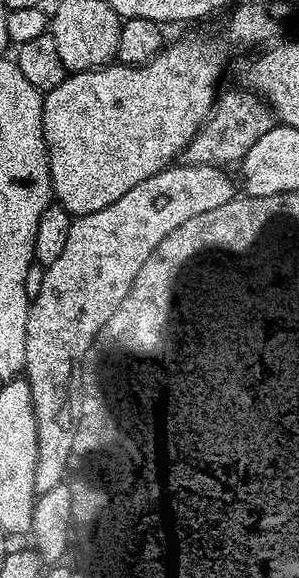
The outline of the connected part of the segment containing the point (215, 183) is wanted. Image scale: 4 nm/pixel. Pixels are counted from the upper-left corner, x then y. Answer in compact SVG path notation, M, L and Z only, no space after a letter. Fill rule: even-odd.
M174 163L169 167L162 169L156 175L152 175L148 179L144 179L144 183L136 183L136 187L132 187L132 191L124 191L124 195L120 195L120 199L116 199L116 203L108 203L108 207L104 207L100 211L92 211L91 213L83 213L75 216L71 220L68 227L68 240L64 242L61 254L56 259L56 263L45 266L46 274L44 275L44 283L40 283L40 295L36 295L30 302L30 310L28 311L28 323L26 324L26 338L24 339L24 351L26 359L24 362L24 380L30 384L30 394L32 395L32 403L34 404L34 414L38 420L38 450L36 451L36 483L35 490L38 493L44 491L52 491L52 487L63 484L67 480L68 470L70 467L70 452L72 451L72 439L74 434L71 426L68 424L61 425L58 420L62 417L62 412L66 409L66 396L70 393L70 376L75 376L76 366L86 356L86 352L92 347L92 343L96 339L96 335L104 327L104 323L108 323L108 319L112 319L112 315L116 311L116 307L120 307L120 303L124 303L124 299L128 295L128 291L132 287L132 283L136 279L136 275L140 275L140 267L144 267L146 260L150 258L156 251L156 247L160 247L160 243L164 239L168 239L168 235L172 235L172 231L176 231L176 227L180 227L180 223L188 223L188 219L196 219L196 215L204 215L204 211L213 211L215 207L220 207L224 203L233 201L236 196L236 181L226 174L225 168L217 165L187 165L185 163Z

